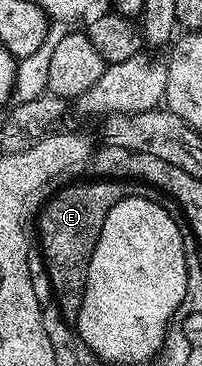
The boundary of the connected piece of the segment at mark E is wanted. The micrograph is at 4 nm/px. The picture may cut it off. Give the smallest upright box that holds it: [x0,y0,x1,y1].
[39,178,129,281]

